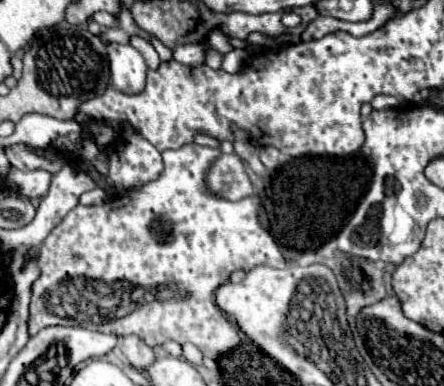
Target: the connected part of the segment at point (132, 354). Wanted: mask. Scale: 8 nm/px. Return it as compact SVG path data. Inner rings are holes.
M125 336L121 340L121 352L127 356L127 360L137 368L137 370L145 370L153 360L155 360L155 352L153 348L149 348L141 338L137 336Z

